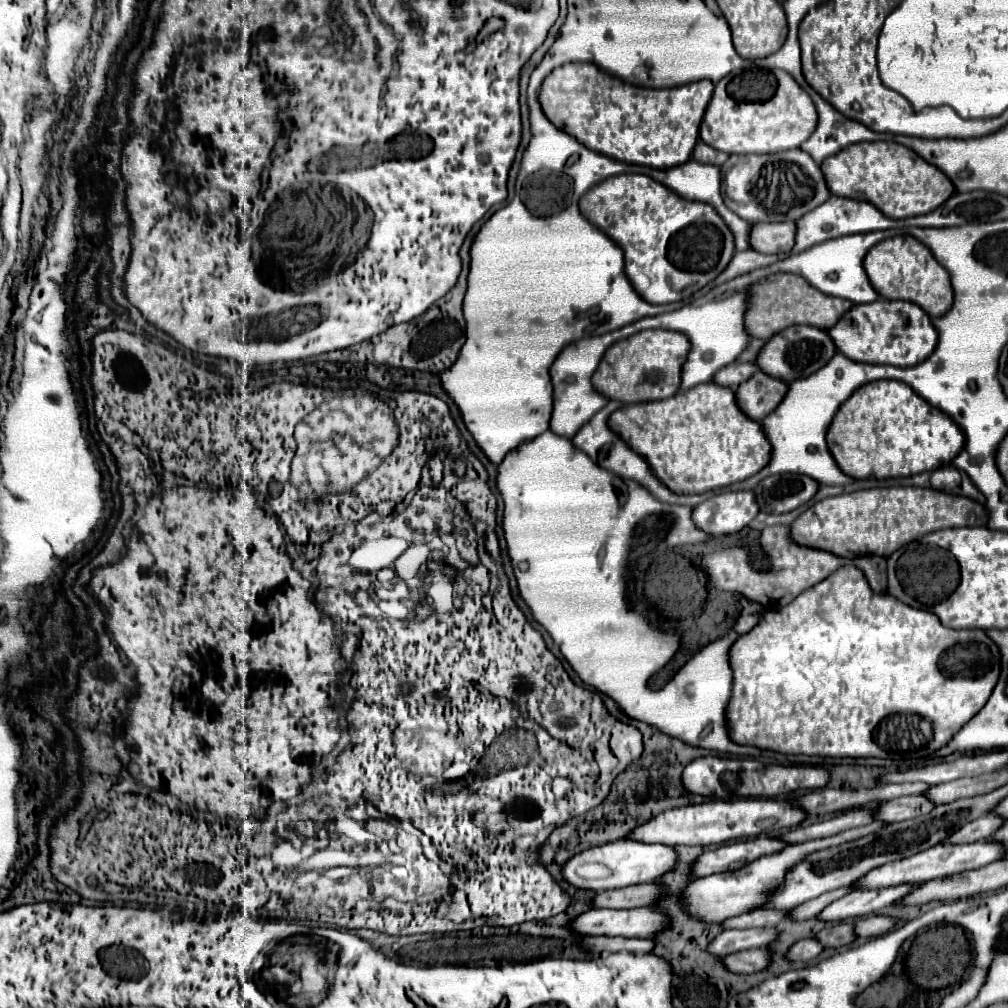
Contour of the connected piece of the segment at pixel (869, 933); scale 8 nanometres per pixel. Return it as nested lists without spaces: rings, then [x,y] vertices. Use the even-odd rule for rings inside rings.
[[[872,915],[872,917],[860,917],[854,923],[856,923],[854,925],[856,937],[878,937],[878,935],[884,935],[890,931],[890,927],[894,925],[894,919]]]

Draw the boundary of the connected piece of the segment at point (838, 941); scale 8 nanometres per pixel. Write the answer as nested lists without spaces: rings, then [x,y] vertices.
[[[844,921],[844,923],[836,923],[836,925],[830,925],[830,927],[824,927],[820,933],[816,933],[816,939],[826,949],[844,947],[844,945],[856,941],[856,937],[852,935],[852,921]]]

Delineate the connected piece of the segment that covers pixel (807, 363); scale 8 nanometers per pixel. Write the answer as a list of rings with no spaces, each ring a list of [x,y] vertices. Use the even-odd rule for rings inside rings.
[[[792,325],[792,327],[782,329],[780,333],[772,335],[764,343],[764,347],[760,349],[760,353],[756,357],[756,365],[766,375],[780,379],[784,383],[792,383],[796,379],[804,379],[804,377],[816,373],[818,369],[822,369],[834,357],[834,353],[836,353],[836,347],[826,331],[816,329],[812,325]]]

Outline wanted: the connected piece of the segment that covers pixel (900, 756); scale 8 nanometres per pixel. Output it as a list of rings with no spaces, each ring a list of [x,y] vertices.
[[[846,565],[840,571],[832,573],[832,577],[826,577],[824,581],[820,581],[818,585],[814,585],[812,589],[806,589],[804,593],[800,593],[792,603],[788,603],[786,607],[774,609],[774,611],[766,611],[758,625],[748,631],[746,635],[740,635],[734,643],[732,649],[728,653],[730,657],[730,669],[732,669],[732,693],[730,693],[730,701],[726,707],[726,719],[728,719],[728,735],[734,743],[738,745],[750,745],[750,747],[758,747],[758,749],[768,749],[768,751],[778,751],[778,753],[786,753],[786,755],[818,755],[818,757],[884,757],[884,759],[898,759],[898,761],[922,761],[926,757],[930,757],[930,753],[938,751],[940,747],[944,747],[958,731],[960,725],[964,725],[964,721],[968,721],[968,717],[972,717],[972,713],[976,713],[976,709],[980,709],[980,705],[984,705],[984,701],[988,701],[988,693],[992,693],[998,675],[1000,675],[1000,651],[998,647],[986,637],[986,633],[982,629],[948,629],[942,627],[940,621],[936,621],[936,617],[932,617],[932,613],[928,611],[920,611],[920,609],[912,609],[908,605],[904,605],[902,601],[896,601],[890,595],[876,595],[872,593],[864,573],[860,573],[860,569],[856,569],[856,565]]]

